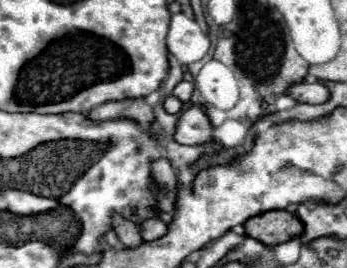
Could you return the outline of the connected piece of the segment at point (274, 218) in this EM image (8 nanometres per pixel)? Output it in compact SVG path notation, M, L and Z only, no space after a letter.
M271 210L247 220L245 232L265 246L277 246L301 236L303 222L297 218L297 214L291 214L287 210Z

